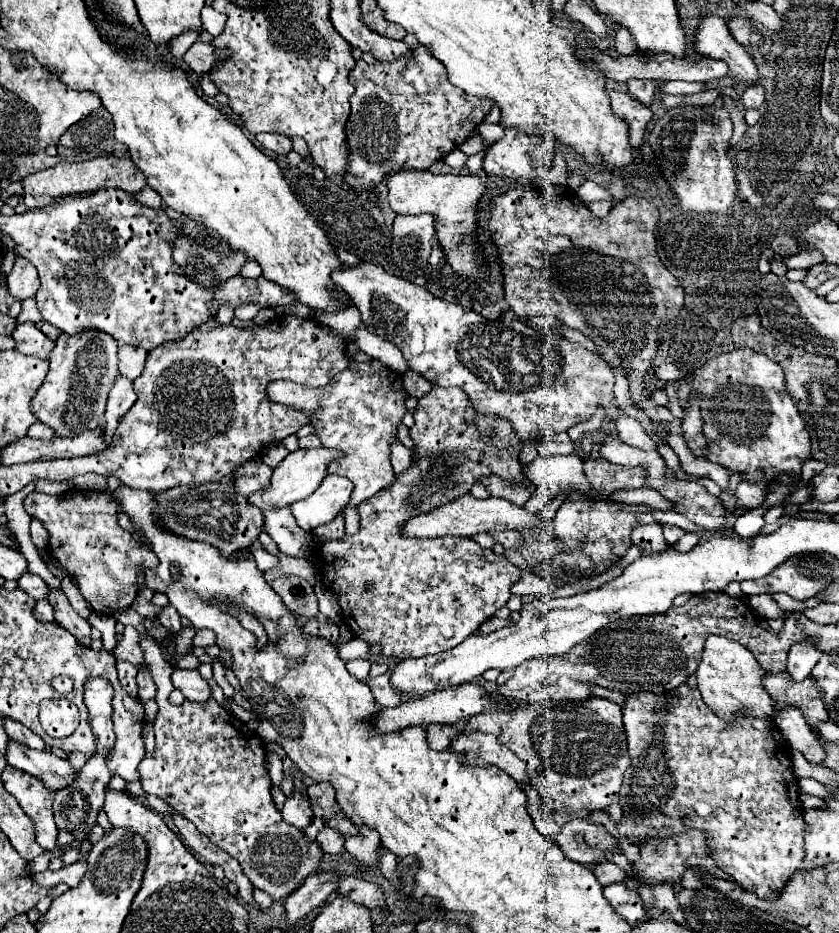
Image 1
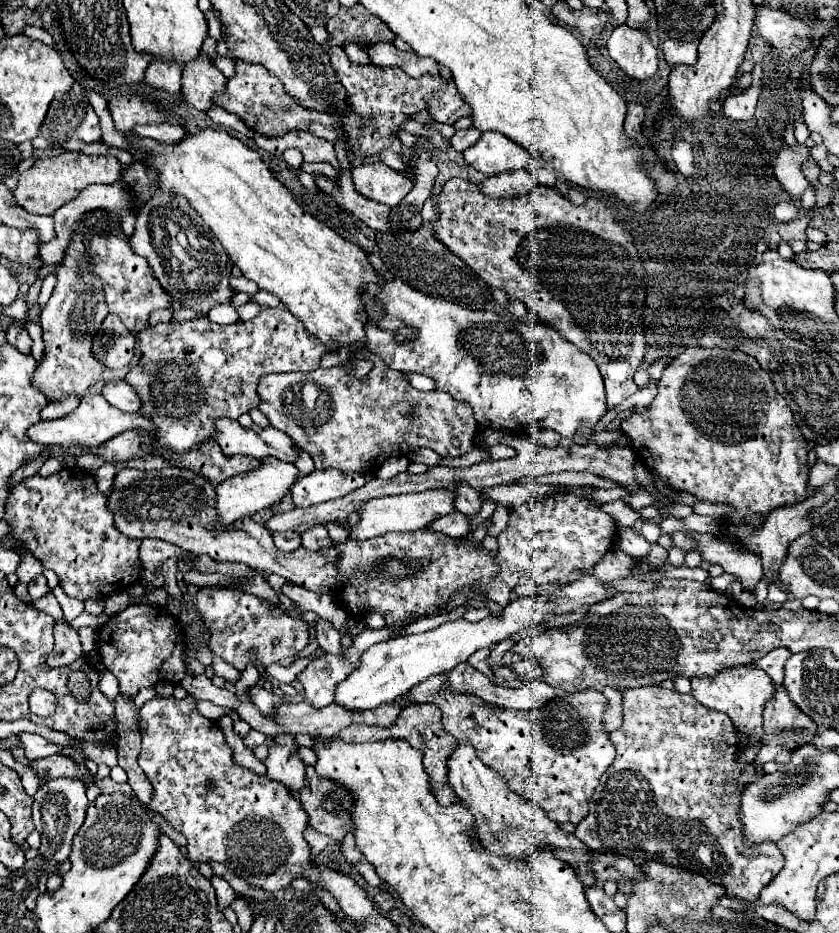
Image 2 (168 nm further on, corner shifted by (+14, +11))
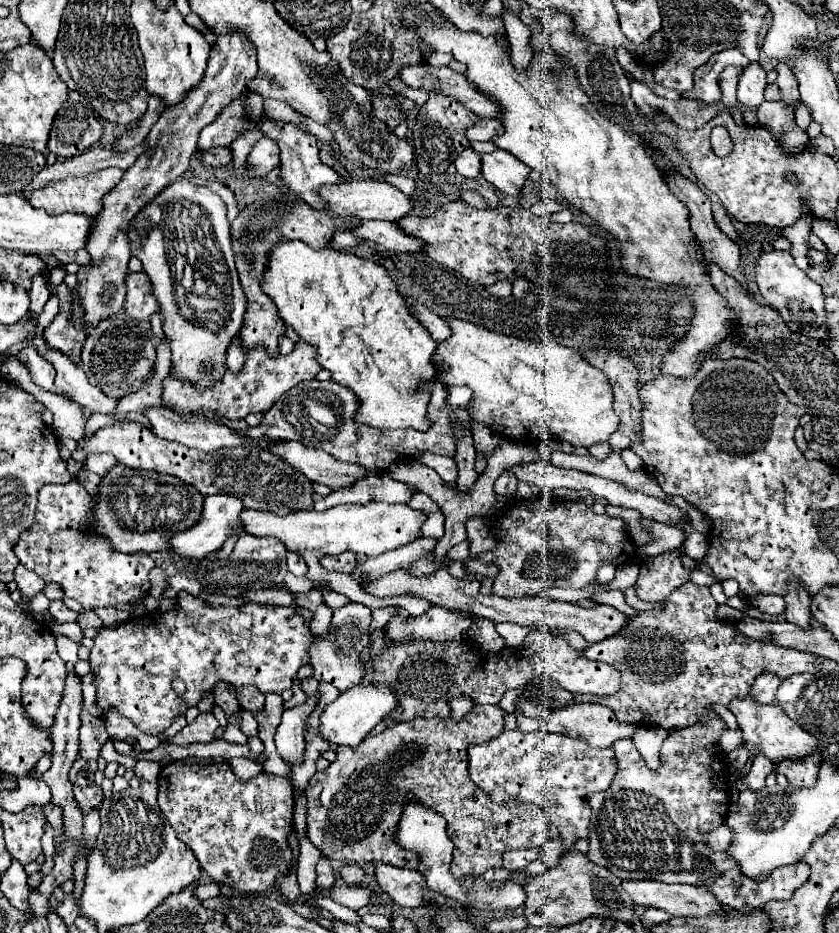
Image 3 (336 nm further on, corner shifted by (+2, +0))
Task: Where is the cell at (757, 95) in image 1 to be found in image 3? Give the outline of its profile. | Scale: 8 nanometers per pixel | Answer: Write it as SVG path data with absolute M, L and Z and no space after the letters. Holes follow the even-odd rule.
M752 63L748 69L742 71L738 79L738 101L748 107L748 115L754 119L754 109L764 101L764 87L766 87L766 71Z

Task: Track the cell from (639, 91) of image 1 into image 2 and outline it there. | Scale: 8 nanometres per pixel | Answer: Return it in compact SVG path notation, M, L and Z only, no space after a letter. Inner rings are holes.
M628 24L614 28L608 38L610 58L634 80L648 80L658 68L658 48L642 30L634 30Z

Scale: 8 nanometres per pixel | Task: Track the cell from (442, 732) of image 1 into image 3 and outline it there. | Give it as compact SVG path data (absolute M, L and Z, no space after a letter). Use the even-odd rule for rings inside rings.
M476 705L472 713L456 723L452 719L412 719L398 723L380 735L368 735L356 747L338 747L336 761L328 769L314 773L306 787L308 797L308 839L328 857L342 863L374 863L384 861L404 869L416 869L416 855L402 849L392 841L402 807L408 803L408 795L438 811L448 821L448 837L456 845L452 873L456 877L482 875L488 869L502 867L502 855L514 849L542 847L548 841L548 817L540 815L536 805L496 805L486 793L468 777L466 749L472 743L484 743L498 737L504 731L504 711L500 705Z

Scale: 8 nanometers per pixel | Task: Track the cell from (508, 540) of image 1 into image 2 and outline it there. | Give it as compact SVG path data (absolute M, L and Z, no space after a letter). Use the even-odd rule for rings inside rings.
M458 484L454 490L456 490L456 510L466 514L468 518L480 512L482 500L480 500L478 490L472 490L470 486L464 486L464 484Z

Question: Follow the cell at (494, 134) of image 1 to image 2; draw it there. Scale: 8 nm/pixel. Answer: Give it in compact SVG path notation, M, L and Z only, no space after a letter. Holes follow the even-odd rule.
M470 128L470 130L460 130L460 132L456 132L456 134L452 136L450 144L452 144L454 150L464 152L466 148L470 148L470 146L478 140L478 136L480 136L480 132L474 130L474 128Z

